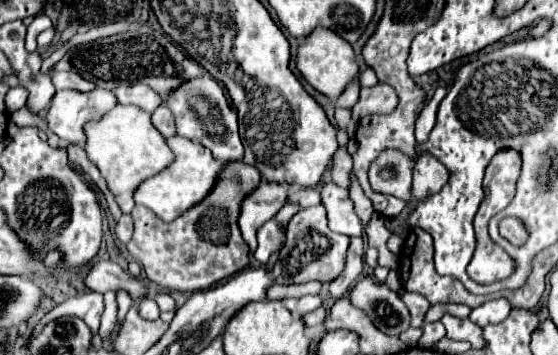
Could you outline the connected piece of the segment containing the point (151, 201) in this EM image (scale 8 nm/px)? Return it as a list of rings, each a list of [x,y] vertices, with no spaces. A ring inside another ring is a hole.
[[[177,135],[177,137],[167,139],[167,145],[177,155],[177,161],[173,161],[175,165],[171,165],[169,169],[163,169],[161,173],[153,175],[149,181],[143,181],[143,185],[137,187],[137,191],[135,191],[135,201],[139,205],[149,207],[165,223],[175,221],[187,209],[201,203],[213,191],[213,187],[217,185],[217,175],[225,169],[225,161],[215,159],[211,155],[211,151],[207,147],[199,145],[199,143],[187,141],[187,139]]]

